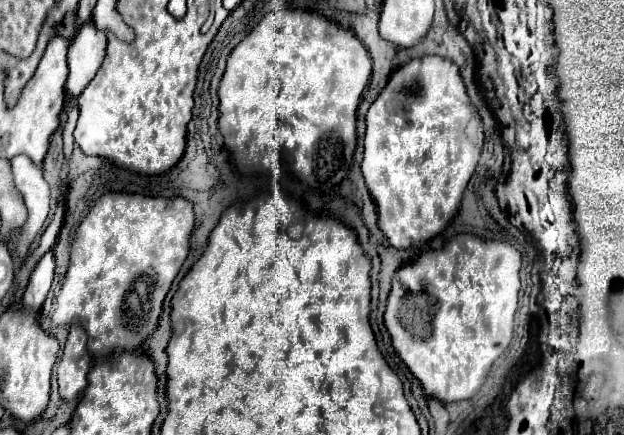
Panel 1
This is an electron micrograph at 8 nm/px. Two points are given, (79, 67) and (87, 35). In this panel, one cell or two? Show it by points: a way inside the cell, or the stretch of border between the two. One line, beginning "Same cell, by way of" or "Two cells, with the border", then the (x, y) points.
Same cell, by way of (87, 51)

